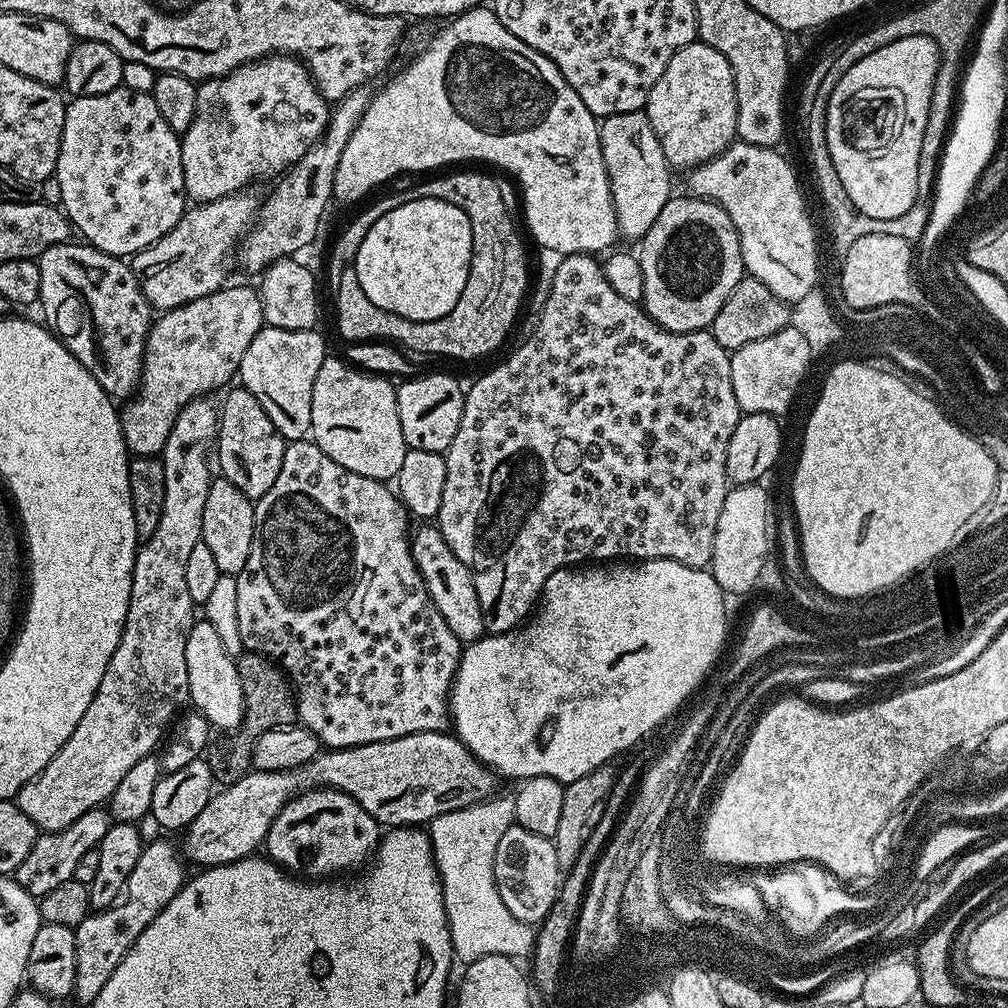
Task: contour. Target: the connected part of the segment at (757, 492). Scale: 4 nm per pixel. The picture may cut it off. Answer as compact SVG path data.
M757 482L729 487L726 502L722 502L722 514L718 514L710 571L720 589L729 597L752 592L758 582L758 574L762 573L762 568L774 552L774 536L769 526L774 508L764 486Z

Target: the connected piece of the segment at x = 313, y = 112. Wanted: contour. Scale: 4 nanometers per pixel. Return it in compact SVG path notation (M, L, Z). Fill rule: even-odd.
M273 54L236 68L216 80L205 80L196 89L194 122L182 133L184 191L189 201L205 204L231 192L243 192L251 180L275 177L297 164L323 134L330 119L330 104L317 90L312 75L297 57Z

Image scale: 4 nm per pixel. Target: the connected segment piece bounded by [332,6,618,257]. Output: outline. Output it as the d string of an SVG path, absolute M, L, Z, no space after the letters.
M477 6L451 17L448 24L428 44L428 49L405 70L401 76L396 76L377 96L369 99L366 110L354 126L354 132L350 134L350 142L346 142L346 150L342 150L342 158L338 158L338 170L334 170L334 184L332 195L344 204L356 204L363 196L368 196L379 184L400 176L403 172L428 172L431 168L444 170L449 166L460 166L463 160L485 160L488 164L497 164L500 168L509 168L516 175L520 188L524 191L524 216L528 219L528 228L532 236L544 248L552 252L560 252L561 257L573 256L579 252L589 254L600 254L611 249L615 240L618 240L618 229L616 227L616 207L610 194L610 182L606 174L606 162L602 158L602 146L600 145L600 124L597 116L590 110L586 110L586 102L574 94L574 90L562 78L558 66L550 62L538 50L526 46L522 38L514 38L506 26L502 26L496 13L488 6Z

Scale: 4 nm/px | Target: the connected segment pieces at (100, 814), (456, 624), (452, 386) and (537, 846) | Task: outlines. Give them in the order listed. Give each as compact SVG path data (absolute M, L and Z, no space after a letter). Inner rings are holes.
M107 807L91 808L82 818L70 822L57 832L45 832L37 835L33 849L26 858L22 858L22 866L18 866L14 873L14 879L22 885L31 896L37 898L50 894L50 890L62 886L62 882L72 879L75 868L78 867L82 854L86 854L91 848L97 848L106 838L106 830L113 823L113 819Z
M420 526L417 532L415 529L410 543L414 562L422 574L434 606L438 606L438 614L446 618L446 626L454 630L454 634L461 642L479 640L485 635L484 619L482 606L478 602L478 590L474 590L472 571L456 557L454 550L450 550L446 538L442 538L439 527Z
M432 372L429 376L416 376L413 380L405 379L404 385L396 388L396 405L398 406L398 422L402 422L402 438L408 448L430 450L441 454L447 452L450 442L454 442L454 434L458 434L458 422L462 422L465 389L452 376L444 372Z
M519 826L506 830L494 854L494 882L498 886L498 894L502 894L502 902L506 902L506 910L510 910L514 918L533 926L539 925L550 906L554 906L562 883L555 843L549 837Z

